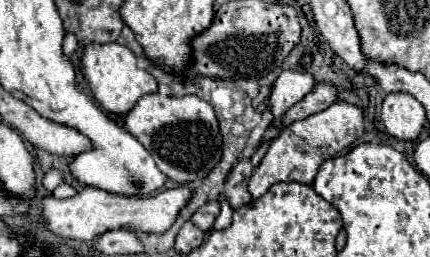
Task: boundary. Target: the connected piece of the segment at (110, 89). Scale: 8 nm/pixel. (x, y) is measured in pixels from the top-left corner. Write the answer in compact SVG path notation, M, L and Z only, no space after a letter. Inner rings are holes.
M91 42L91 44L87 44L83 48L81 64L83 64L83 74L89 80L89 86L91 86L95 100L111 114L127 114L141 96L157 92L155 78L137 66L137 58L127 46L121 46L117 42L111 42L111 44Z

